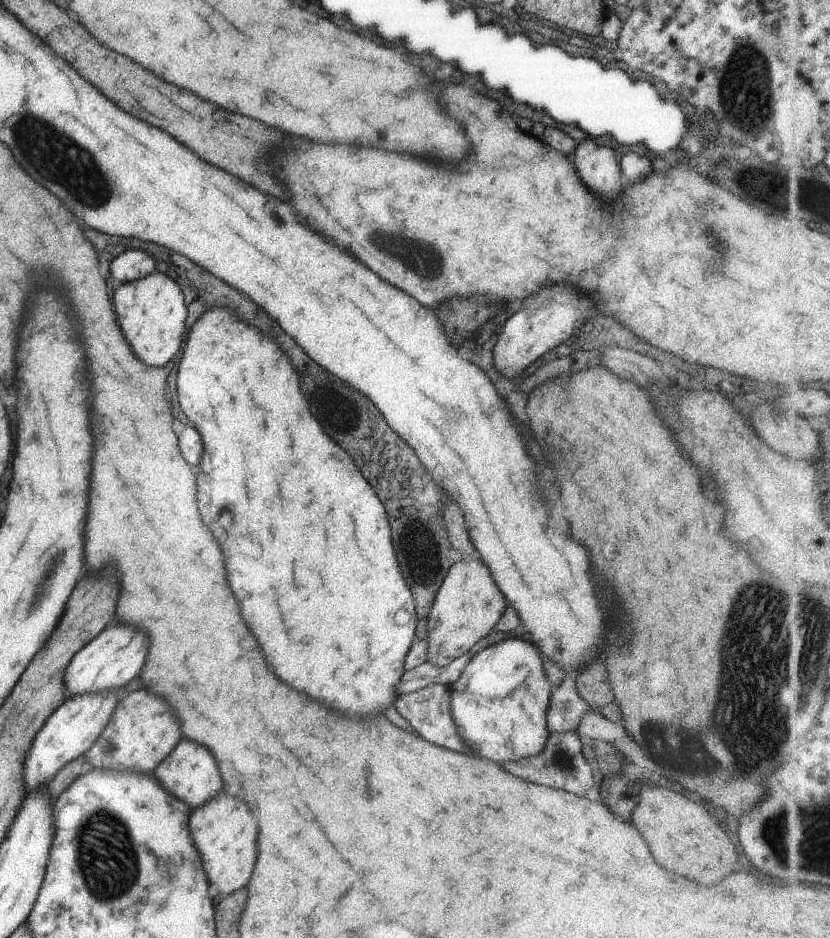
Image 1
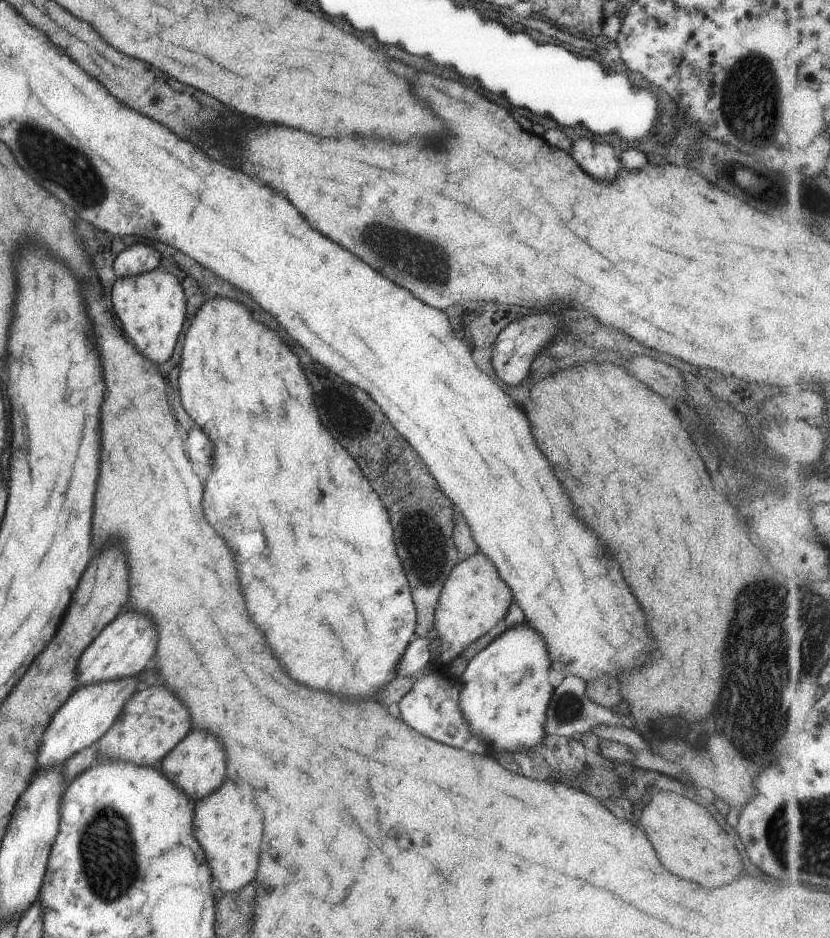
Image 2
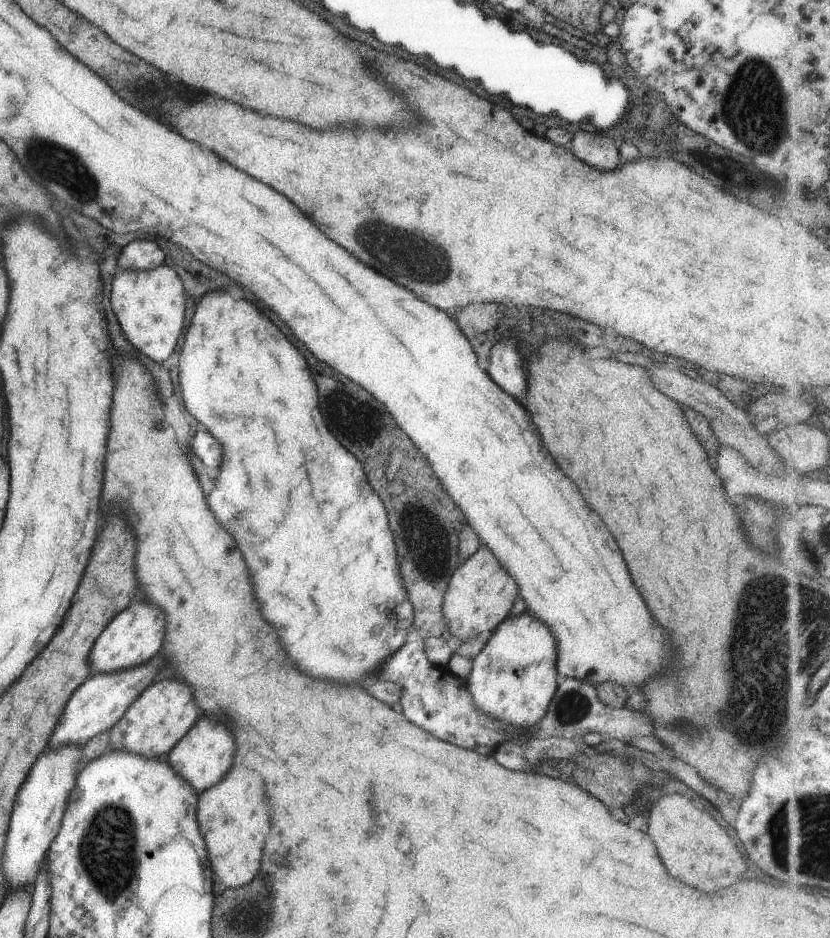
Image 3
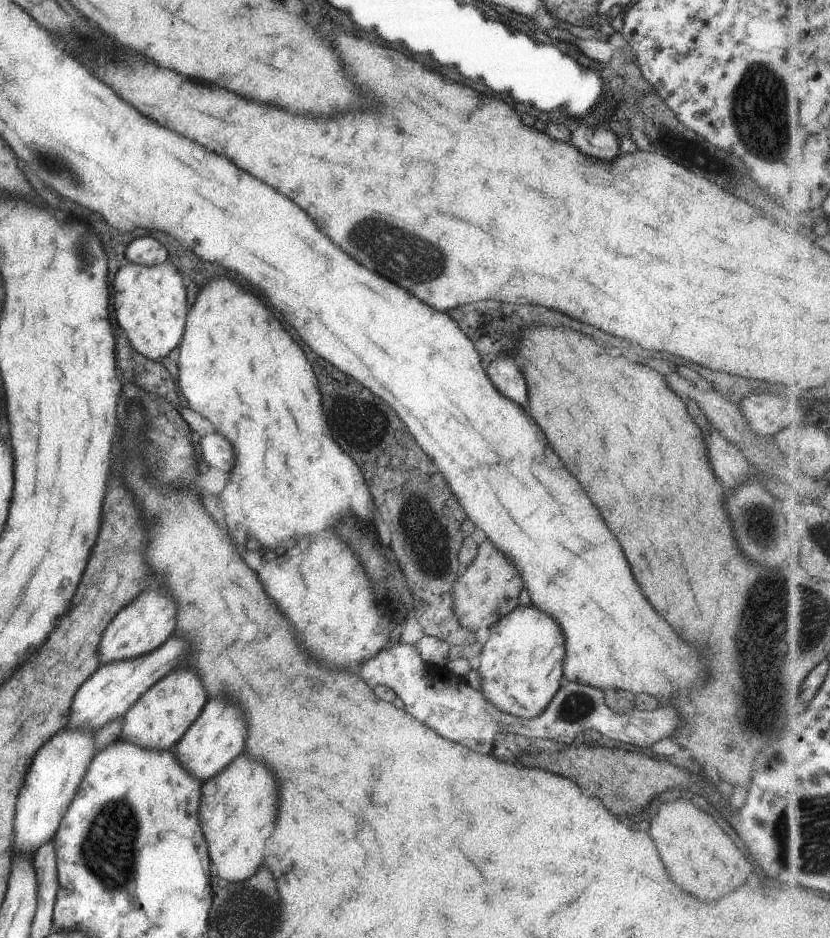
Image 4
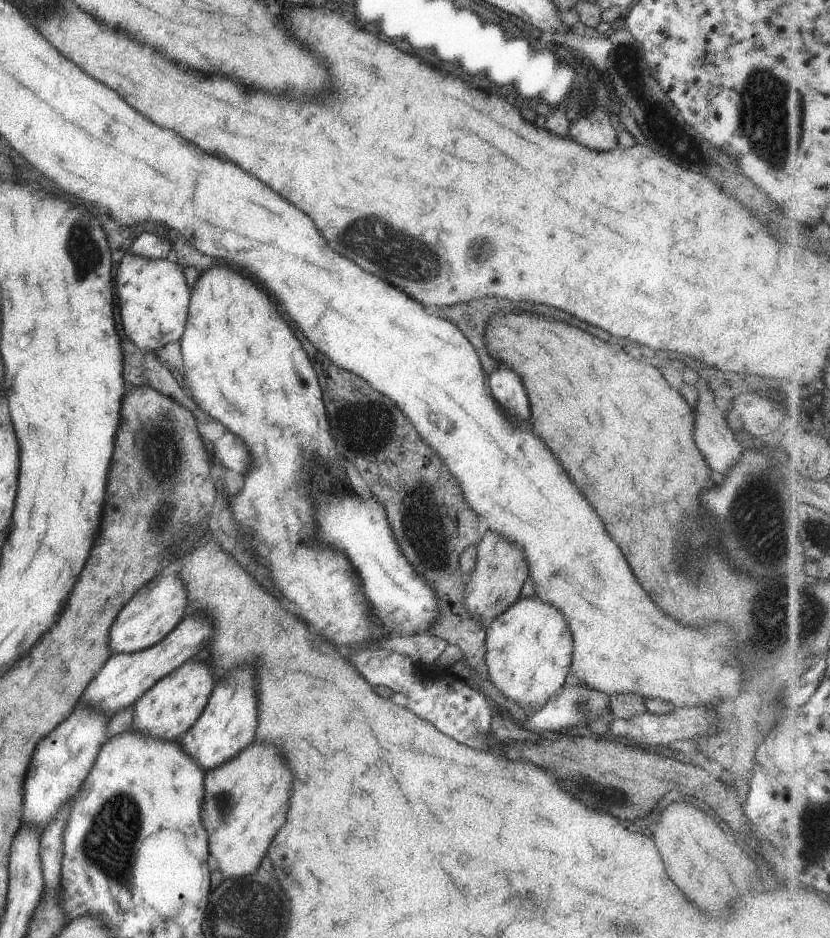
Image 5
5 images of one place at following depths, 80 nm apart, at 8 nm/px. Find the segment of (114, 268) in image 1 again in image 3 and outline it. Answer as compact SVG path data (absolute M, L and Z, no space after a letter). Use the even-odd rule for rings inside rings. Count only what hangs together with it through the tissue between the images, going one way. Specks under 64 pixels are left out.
M131 240L119 254L117 270L149 270L163 263L161 248L151 240Z

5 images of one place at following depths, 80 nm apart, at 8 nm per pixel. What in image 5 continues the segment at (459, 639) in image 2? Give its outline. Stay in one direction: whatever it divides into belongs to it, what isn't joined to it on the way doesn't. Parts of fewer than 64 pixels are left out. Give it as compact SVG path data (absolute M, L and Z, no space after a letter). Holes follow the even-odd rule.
M486 530L476 544L476 567L466 578L464 605L468 613L489 624L495 616L511 606L520 596L520 588L529 576L522 548L495 531Z

